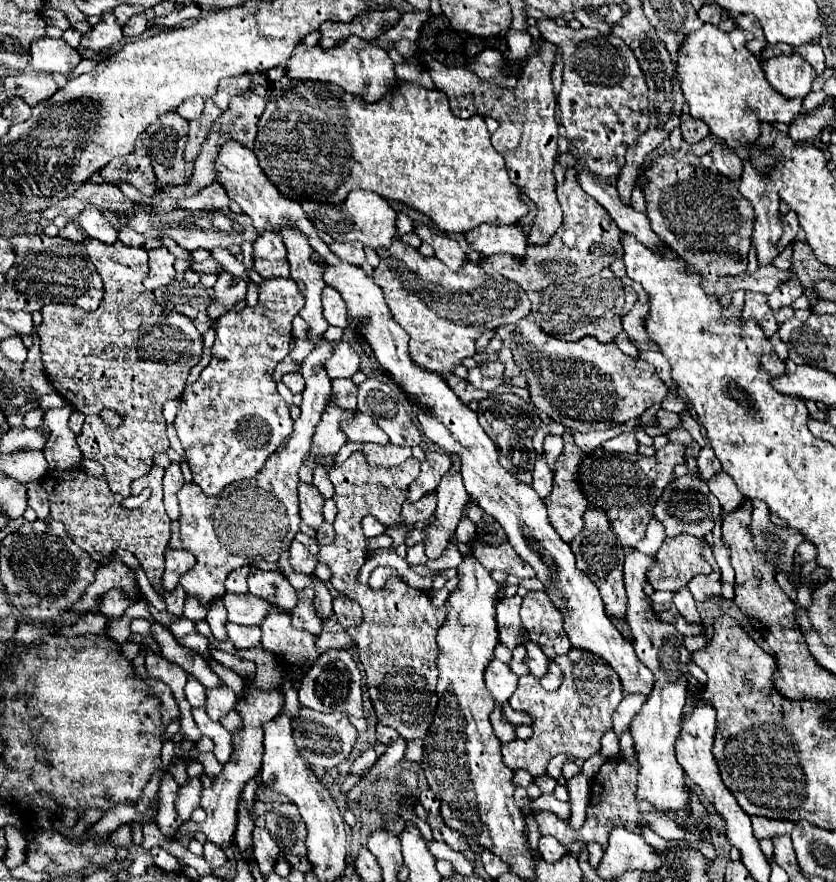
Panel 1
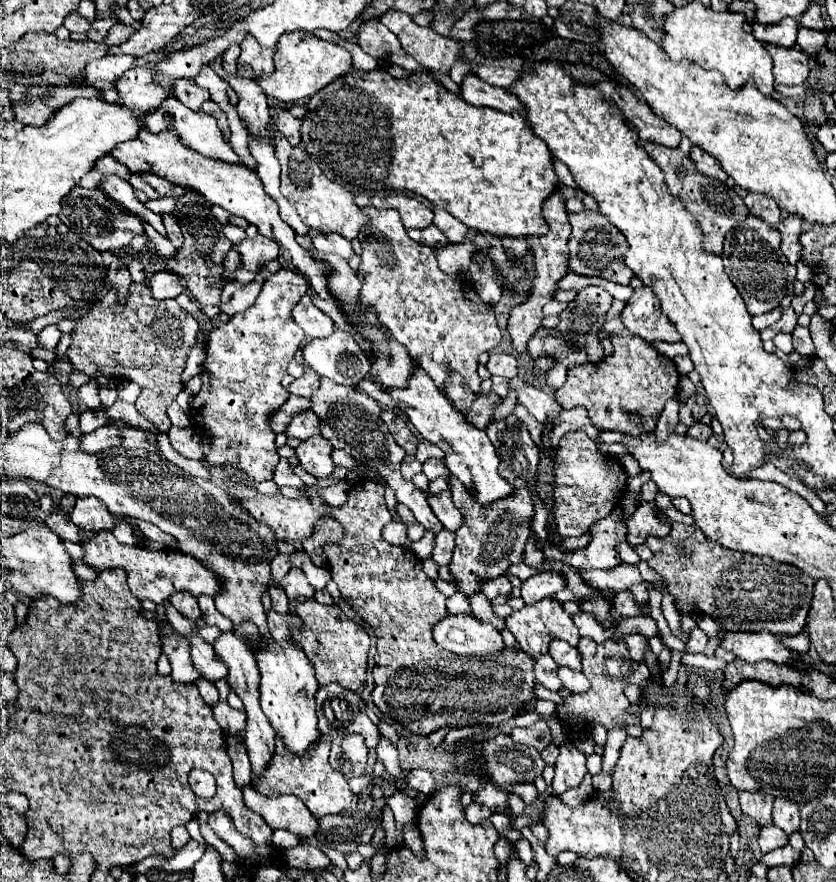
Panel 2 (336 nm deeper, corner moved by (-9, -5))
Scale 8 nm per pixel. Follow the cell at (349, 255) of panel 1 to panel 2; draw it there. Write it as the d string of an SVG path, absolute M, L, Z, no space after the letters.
M316 233L312 241L314 241L314 249L322 251L322 253L336 253L336 255L344 257L346 261L350 261L350 257L354 255L352 243L348 239L344 239L342 235L338 235L338 233L330 233L330 235Z

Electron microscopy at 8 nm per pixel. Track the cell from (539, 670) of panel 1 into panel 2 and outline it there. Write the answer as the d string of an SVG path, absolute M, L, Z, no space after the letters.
M554 639L550 643L550 655L552 659L560 665L560 667L570 667L570 669L580 669L580 653L576 647L560 641L560 639Z

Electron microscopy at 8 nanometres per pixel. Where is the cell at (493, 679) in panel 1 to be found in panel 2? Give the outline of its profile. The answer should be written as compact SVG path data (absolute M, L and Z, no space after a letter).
M446 615L434 625L434 641L456 655L484 655L506 649L502 635L472 615Z

